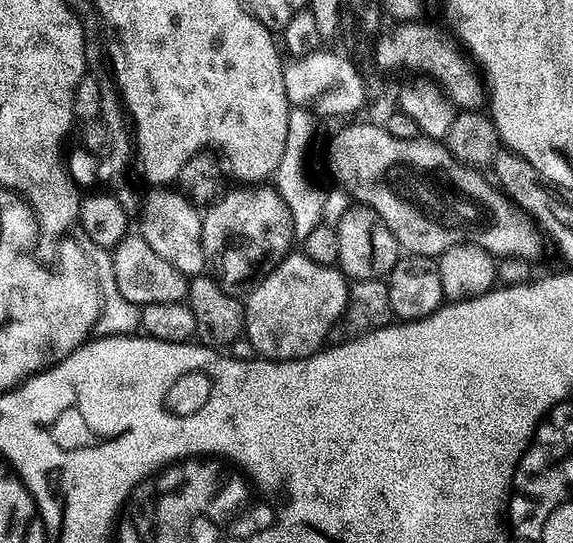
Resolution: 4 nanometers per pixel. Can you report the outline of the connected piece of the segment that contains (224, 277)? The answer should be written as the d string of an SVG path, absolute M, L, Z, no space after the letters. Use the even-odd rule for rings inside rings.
M264 182L236 187L240 188L234 189L233 192L232 189L225 191L202 216L204 250L205 253L211 254L206 260L207 267L222 286L222 290L233 294L239 293L239 288L255 288L280 265L285 256L289 255L293 247L291 244L294 244L290 210L286 202L282 202L275 187ZM228 236L232 239L229 248Z

